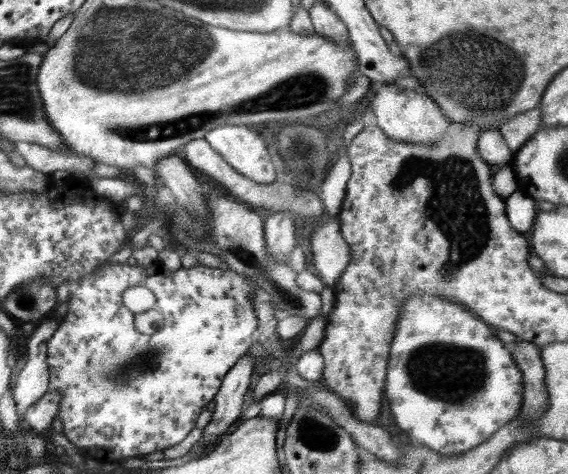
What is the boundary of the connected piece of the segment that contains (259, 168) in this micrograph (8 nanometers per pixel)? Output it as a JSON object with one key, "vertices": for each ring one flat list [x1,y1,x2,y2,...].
{"vertices":[[247,126,217,127,204,138,237,173,255,183,273,183,276,180,278,169,273,167,269,148,259,134]]}

